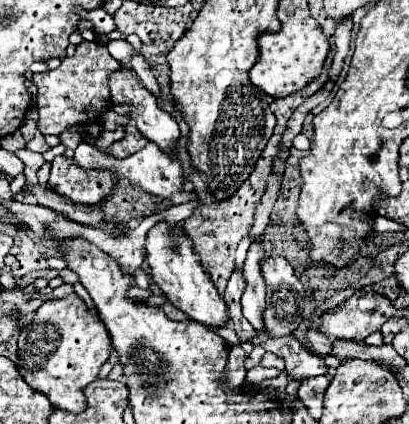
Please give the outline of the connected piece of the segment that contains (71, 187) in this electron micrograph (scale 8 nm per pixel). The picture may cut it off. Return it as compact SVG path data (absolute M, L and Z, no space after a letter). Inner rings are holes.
M57 156L53 160L49 188L77 204L101 204L113 194L115 182L117 174L109 174L109 170L85 170L73 158Z

